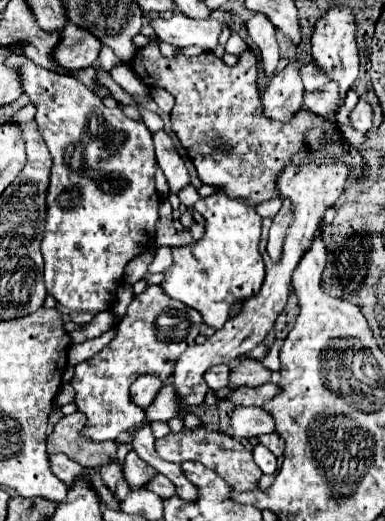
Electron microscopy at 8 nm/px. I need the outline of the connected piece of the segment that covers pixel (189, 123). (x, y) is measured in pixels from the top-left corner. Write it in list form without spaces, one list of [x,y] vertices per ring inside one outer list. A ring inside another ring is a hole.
[[[149,43],[137,51],[131,67],[147,87],[163,87],[175,97],[171,127],[191,155],[199,179],[225,189],[229,197],[245,199],[253,207],[279,195],[279,189],[275,189],[279,173],[283,173],[295,153],[307,149],[303,145],[303,133],[307,133],[311,125],[331,129],[329,117],[315,115],[307,109],[295,113],[287,123],[265,117],[261,91],[257,87],[259,63],[251,49],[239,55],[235,67],[227,67],[211,51],[197,57],[177,53],[173,59],[167,59],[159,53],[157,43]]]

